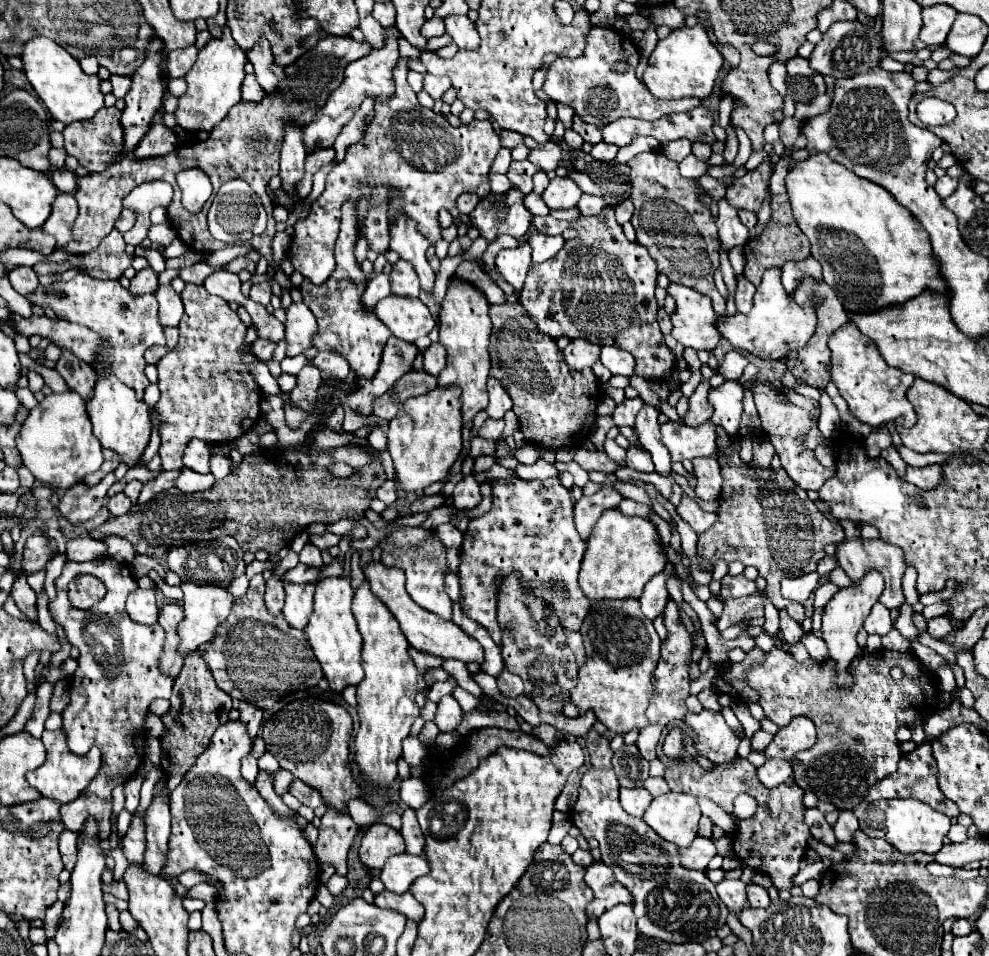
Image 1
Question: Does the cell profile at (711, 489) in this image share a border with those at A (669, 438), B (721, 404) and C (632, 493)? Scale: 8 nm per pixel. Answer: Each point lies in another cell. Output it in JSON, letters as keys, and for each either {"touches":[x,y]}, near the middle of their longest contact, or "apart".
{"A":{"touches":[703,456]},"B":"apart","C":"apart"}

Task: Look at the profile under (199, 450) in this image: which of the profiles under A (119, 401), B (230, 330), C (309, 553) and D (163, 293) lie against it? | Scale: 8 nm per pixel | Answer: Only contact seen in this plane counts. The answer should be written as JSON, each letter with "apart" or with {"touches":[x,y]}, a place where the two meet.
{"A":"apart","B":{"touches":[187,444]},"C":"apart","D":"apart"}

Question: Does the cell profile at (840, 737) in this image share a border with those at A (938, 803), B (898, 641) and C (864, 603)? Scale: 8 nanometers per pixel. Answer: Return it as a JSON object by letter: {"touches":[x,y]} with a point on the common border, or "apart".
{"A":{"touches":[883,778]},"B":{"touches":[900,652]},"C":{"touches":[850,672]}}

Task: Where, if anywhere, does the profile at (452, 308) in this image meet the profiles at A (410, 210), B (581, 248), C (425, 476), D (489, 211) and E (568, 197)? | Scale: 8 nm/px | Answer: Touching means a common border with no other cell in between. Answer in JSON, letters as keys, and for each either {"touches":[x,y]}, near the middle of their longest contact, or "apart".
{"A":"apart","B":"apart","C":{"touches":[460,398]},"D":"apart","E":"apart"}

